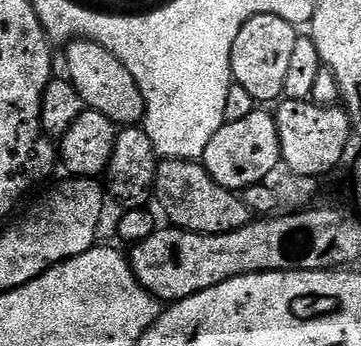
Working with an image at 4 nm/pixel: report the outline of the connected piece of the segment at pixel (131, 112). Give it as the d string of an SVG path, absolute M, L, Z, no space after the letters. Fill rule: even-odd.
M72 40L65 48L65 75L89 111L104 114L104 118L111 120L115 126L134 126L145 117L146 103L140 94L140 86L136 86L136 78L128 74L124 62L120 62L116 54L91 40Z

